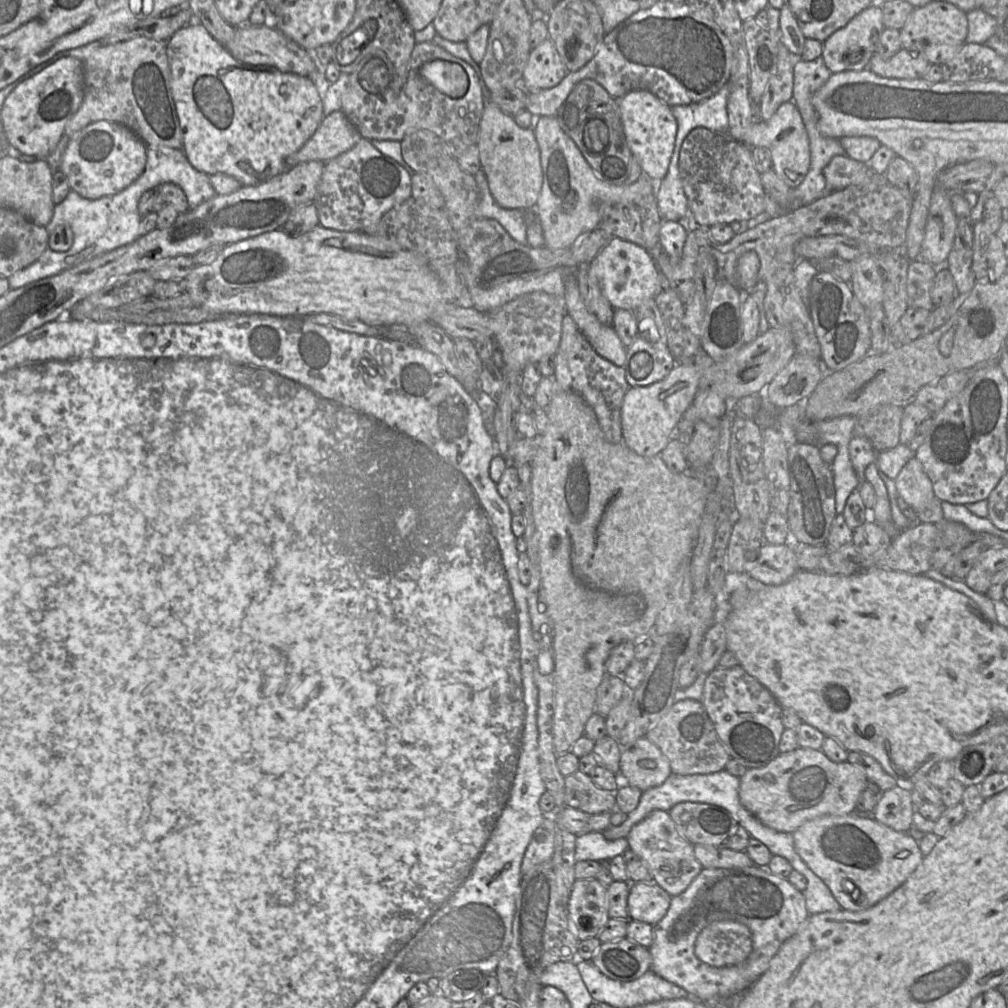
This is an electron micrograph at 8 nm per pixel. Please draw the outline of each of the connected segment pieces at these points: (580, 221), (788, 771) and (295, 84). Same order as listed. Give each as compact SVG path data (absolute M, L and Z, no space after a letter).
M539 116L533 124L533 130L540 149L543 184L536 203L536 214L542 226L545 246L550 249L563 249L577 242L584 234L600 225L598 206L601 203L634 204L649 195L655 195L655 182L642 175L633 184L614 185L600 179L587 163L575 142L562 130L556 116Z
M801 748L779 753L761 768L749 768L740 778L739 800L742 806L762 824L779 832L793 833L802 824L815 818L833 815L844 816L855 812L860 794L866 789L868 779L863 767L847 761L831 761L821 750Z
M193 21L177 30L166 41L166 53L171 70L172 97L183 132L182 150L189 163L196 170L209 176L226 174L236 178L242 186L251 186L264 183L282 174L287 170L285 159L297 152L312 137L324 118L323 100L312 78L295 73L281 72L276 67L270 65L250 65L239 62L231 55L226 47L213 38L207 29L199 22Z

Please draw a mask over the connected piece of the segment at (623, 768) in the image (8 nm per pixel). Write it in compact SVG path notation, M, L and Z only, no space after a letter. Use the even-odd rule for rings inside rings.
M645 736L621 748L620 778L642 792L660 786L671 774L668 759Z

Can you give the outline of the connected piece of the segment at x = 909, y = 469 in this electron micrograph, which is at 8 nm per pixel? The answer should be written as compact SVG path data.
M913 457L895 478L899 496L914 510L923 509L934 497L932 483L920 461Z

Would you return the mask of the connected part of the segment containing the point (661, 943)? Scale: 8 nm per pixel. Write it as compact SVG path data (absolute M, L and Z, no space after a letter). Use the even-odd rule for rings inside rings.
M752 865L739 869L705 869L678 896L673 896L666 915L654 926L654 939L648 948L652 957L651 969L665 980L674 983L697 1000L706 1004L719 1004L730 997L742 995L769 968L780 946L793 936L809 917L804 894L787 879L770 873L767 868ZM729 920L746 925L752 934L752 951L747 959L734 966L712 967L697 958L695 942L700 932L715 921Z

